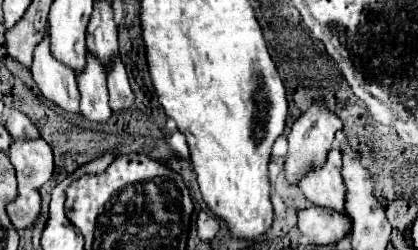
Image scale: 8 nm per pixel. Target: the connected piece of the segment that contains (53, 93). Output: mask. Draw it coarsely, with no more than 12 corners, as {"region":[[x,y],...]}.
{"region":[[48,31],[30,71],[46,99],[78,111],[74,71],[52,55]]}

